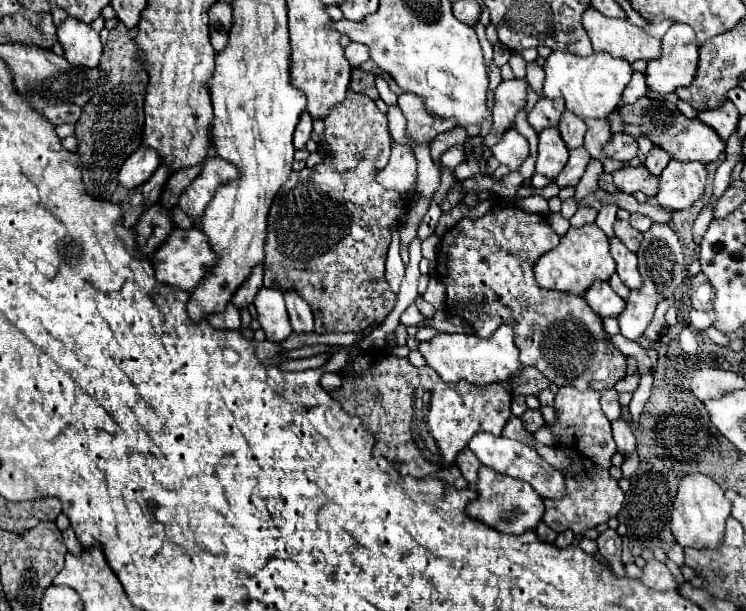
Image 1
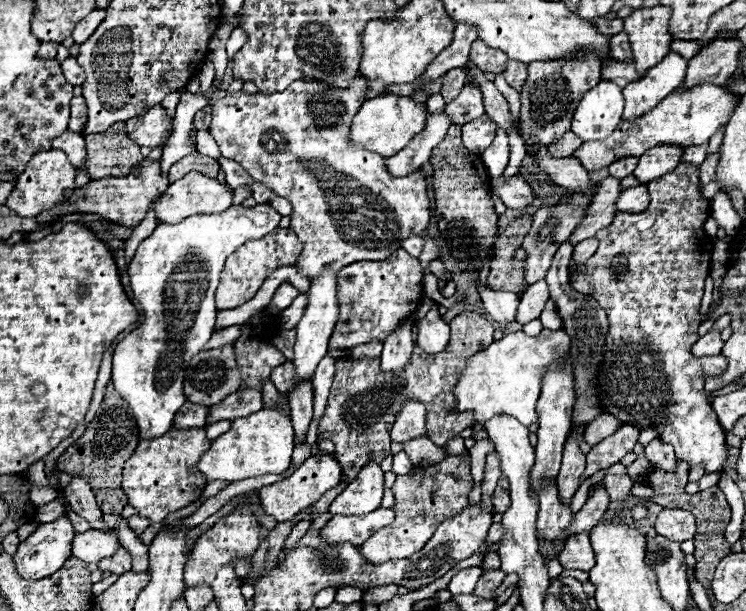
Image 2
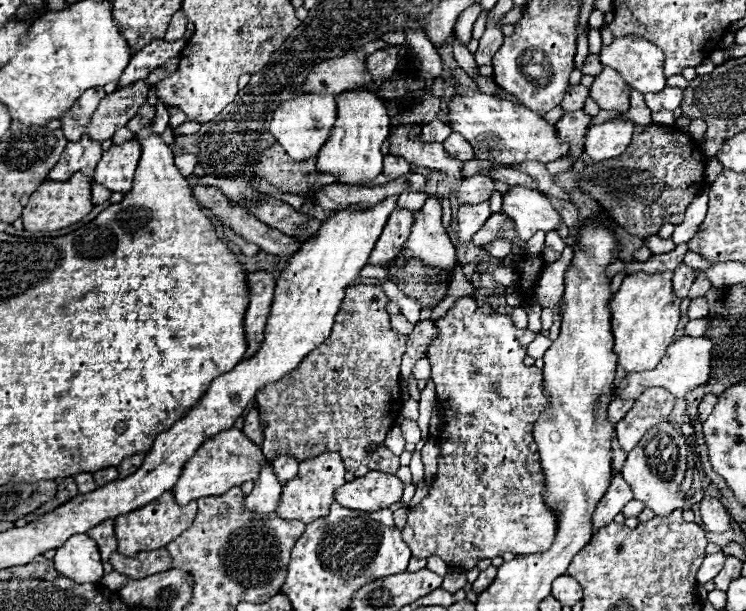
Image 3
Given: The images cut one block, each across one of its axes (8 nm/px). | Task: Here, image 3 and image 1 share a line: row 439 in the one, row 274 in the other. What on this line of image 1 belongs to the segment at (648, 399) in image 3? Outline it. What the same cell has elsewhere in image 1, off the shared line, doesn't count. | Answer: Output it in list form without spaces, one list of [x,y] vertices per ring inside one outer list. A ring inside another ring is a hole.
[[[618,238],[610,240],[610,254],[616,262],[616,272],[620,276],[620,280],[630,288],[630,290],[638,290],[642,288],[642,274],[638,272],[638,260],[636,254],[632,254]]]

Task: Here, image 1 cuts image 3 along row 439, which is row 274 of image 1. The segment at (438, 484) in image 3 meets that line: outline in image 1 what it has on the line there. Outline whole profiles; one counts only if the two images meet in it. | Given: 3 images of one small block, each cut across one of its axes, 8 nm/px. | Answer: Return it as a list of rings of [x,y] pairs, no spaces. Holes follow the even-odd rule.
[[[494,206],[488,214],[484,214],[482,218],[462,218],[460,222],[456,222],[444,236],[442,236],[442,250],[438,254],[438,266],[440,266],[440,278],[442,282],[446,284],[446,308],[448,312],[452,314],[458,314],[462,320],[466,320],[478,336],[490,336],[490,332],[496,330],[496,326],[500,324],[514,324],[512,328],[516,330],[516,346],[520,348],[520,362],[524,366],[534,366],[538,368],[550,382],[554,382],[556,386],[574,386],[578,390],[588,390],[588,388],[596,388],[596,390],[608,390],[612,388],[618,380],[622,380],[626,376],[626,356],[616,350],[612,344],[610,344],[610,338],[606,336],[604,328],[602,328],[602,320],[598,316],[594,316],[594,312],[590,312],[590,306],[586,304],[586,300],[578,294],[570,294],[570,292],[560,292],[560,290],[546,290],[542,288],[536,278],[534,278],[534,272],[532,272],[532,262],[536,262],[542,254],[546,254],[548,250],[556,248],[560,242],[560,236],[550,228],[548,220],[544,216],[538,216],[538,214],[530,214],[530,212],[524,212],[516,206]]]

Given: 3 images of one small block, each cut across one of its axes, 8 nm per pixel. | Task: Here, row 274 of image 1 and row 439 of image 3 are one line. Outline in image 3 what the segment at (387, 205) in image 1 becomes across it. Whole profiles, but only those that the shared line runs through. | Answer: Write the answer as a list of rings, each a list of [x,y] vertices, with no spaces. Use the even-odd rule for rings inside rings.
[[[356,284],[346,288],[330,338],[312,350],[296,372],[286,374],[278,384],[258,390],[256,400],[264,430],[262,452],[268,460],[280,454],[308,460],[322,450],[332,450],[342,454],[346,470],[354,472],[354,476],[364,476],[372,470],[398,472],[400,458],[382,442],[402,412],[398,380],[406,336],[392,330],[390,314],[386,312],[388,302],[382,286]],[[370,444],[378,448],[366,452]]]

